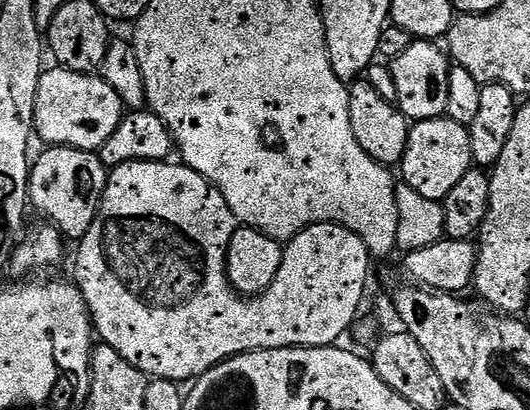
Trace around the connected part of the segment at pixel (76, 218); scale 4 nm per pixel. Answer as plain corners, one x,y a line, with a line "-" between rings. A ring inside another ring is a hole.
50,146
29,167
29,206
42,214
44,221
57,227
69,240
80,240
91,228
105,191
107,168
92,150
80,150
70,146

